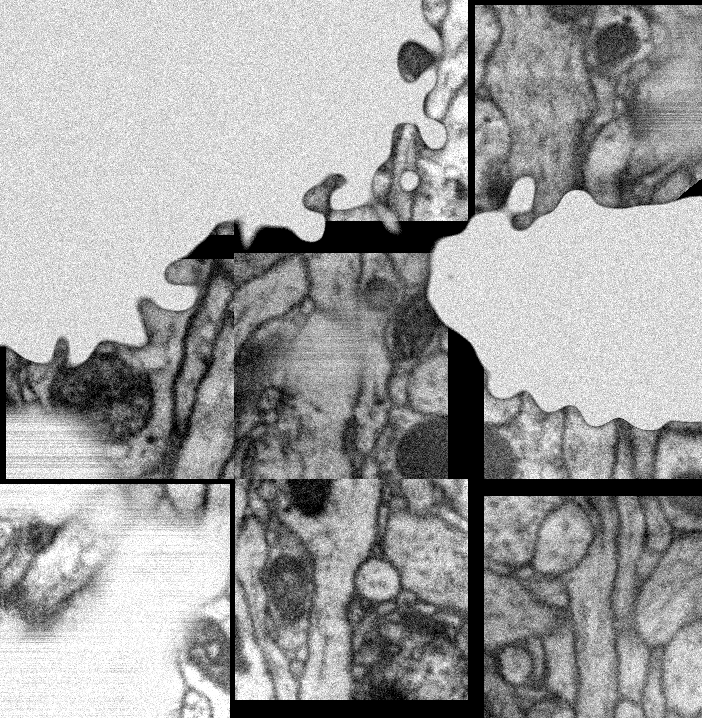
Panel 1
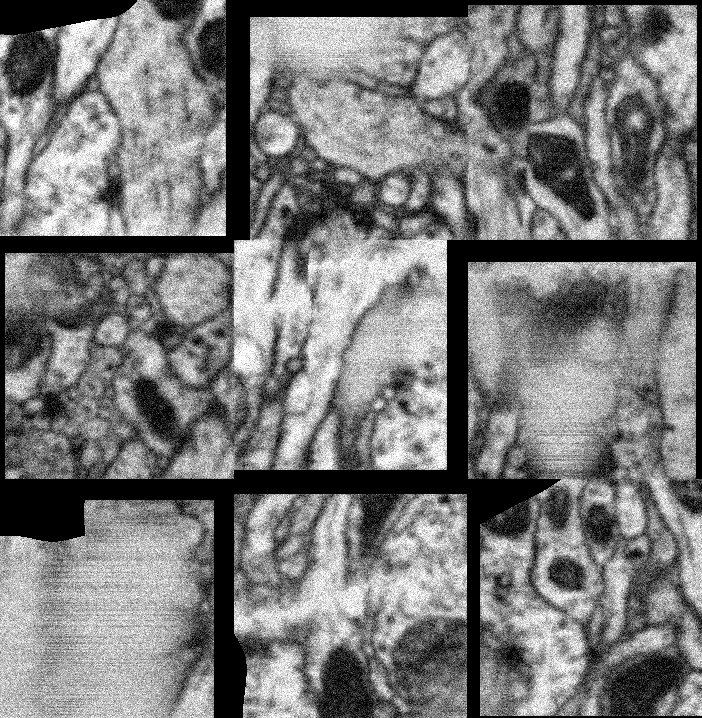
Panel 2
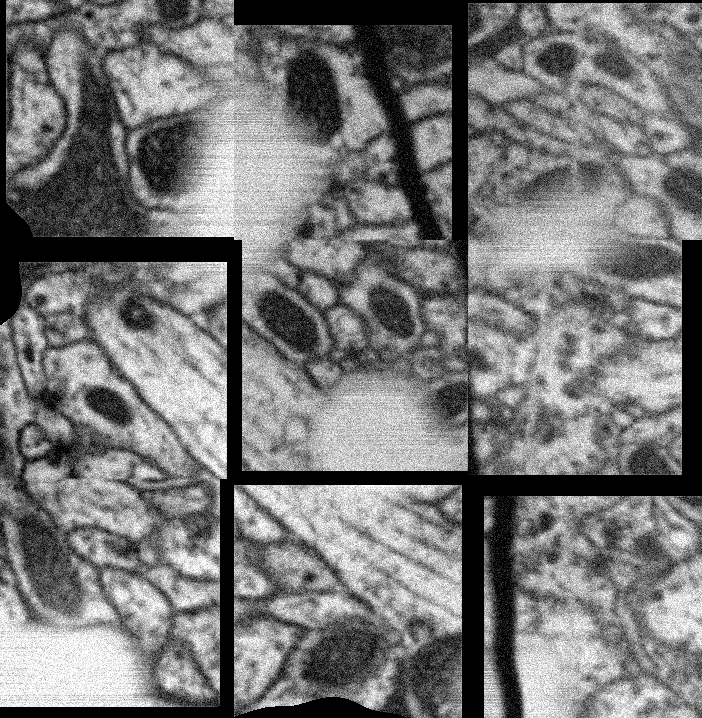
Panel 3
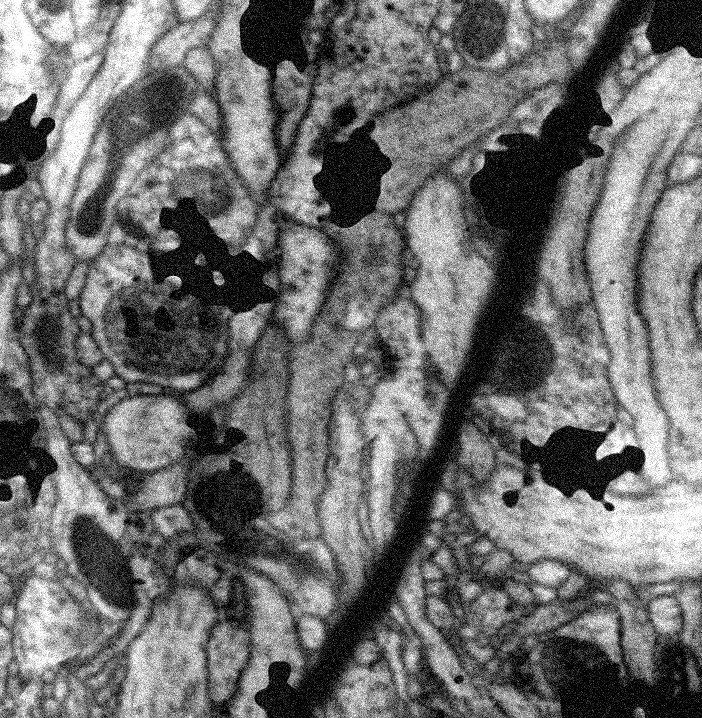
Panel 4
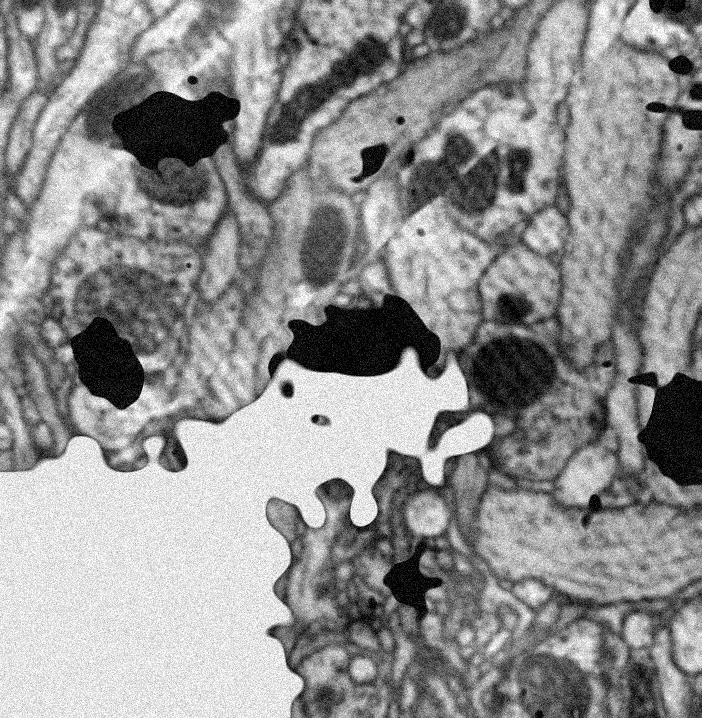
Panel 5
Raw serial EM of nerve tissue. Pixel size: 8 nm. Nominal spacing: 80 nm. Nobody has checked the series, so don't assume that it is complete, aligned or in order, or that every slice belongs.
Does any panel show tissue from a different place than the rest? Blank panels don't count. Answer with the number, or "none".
3

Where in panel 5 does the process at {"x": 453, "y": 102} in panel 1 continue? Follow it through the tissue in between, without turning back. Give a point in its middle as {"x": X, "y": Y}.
{"x": 498, "y": 159}

